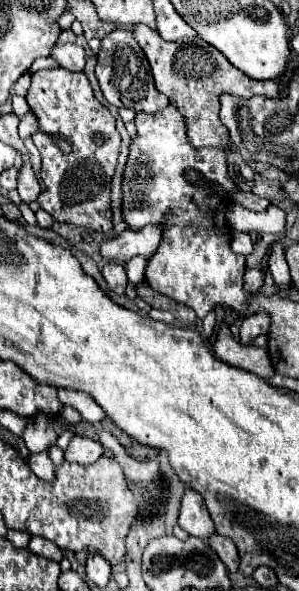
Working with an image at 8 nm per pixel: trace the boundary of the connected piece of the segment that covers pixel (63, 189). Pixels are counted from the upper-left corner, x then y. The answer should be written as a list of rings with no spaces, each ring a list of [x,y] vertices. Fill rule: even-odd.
[[[40,69],[32,73],[32,89],[26,97],[32,113],[38,117],[38,131],[32,135],[34,145],[38,147],[42,155],[42,181],[46,185],[46,191],[38,195],[38,203],[44,211],[48,211],[54,221],[60,223],[72,223],[76,227],[96,229],[96,231],[110,231],[112,229],[112,213],[110,213],[110,181],[116,169],[116,159],[120,153],[120,133],[114,127],[114,115],[104,107],[92,93],[90,81],[84,73],[74,73],[68,69]],[[100,135],[104,139],[102,147],[94,141],[94,137]],[[52,137],[62,137],[70,143],[72,151],[62,153],[58,145],[52,141]]]

